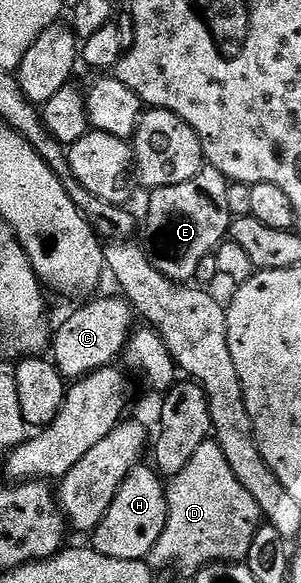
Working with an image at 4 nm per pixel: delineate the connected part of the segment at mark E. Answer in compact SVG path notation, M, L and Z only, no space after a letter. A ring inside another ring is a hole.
M206 166L196 178L188 178L188 182L156 188L149 193L146 217L140 220L140 247L160 274L177 282L193 281L190 279L197 274L202 259L227 239L232 223L226 210L227 183L220 170Z

